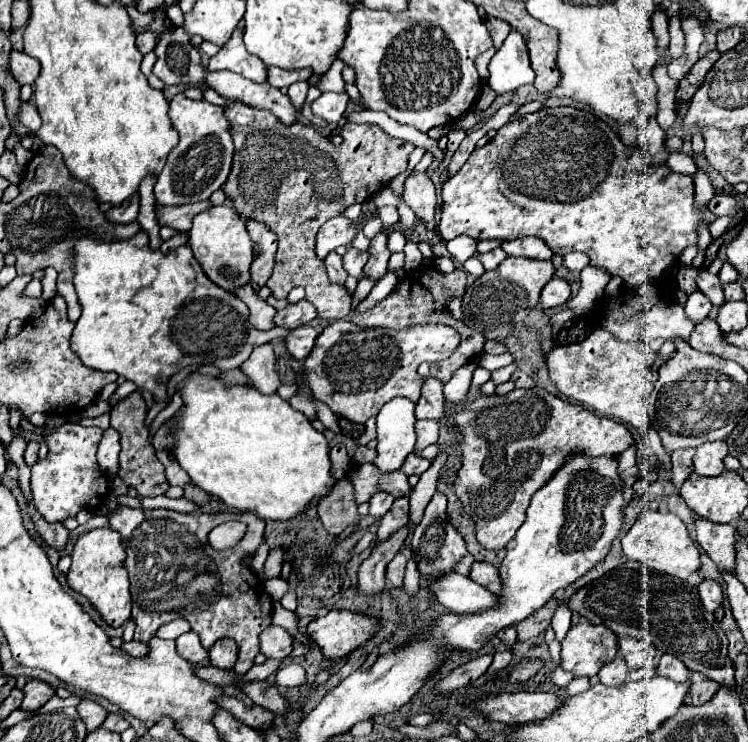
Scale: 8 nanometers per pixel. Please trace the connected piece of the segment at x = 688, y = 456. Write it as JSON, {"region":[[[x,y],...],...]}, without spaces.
{"region":[[[683,448],[671,454],[671,482],[675,490],[681,490],[681,484],[693,472],[693,454],[695,448]]]}

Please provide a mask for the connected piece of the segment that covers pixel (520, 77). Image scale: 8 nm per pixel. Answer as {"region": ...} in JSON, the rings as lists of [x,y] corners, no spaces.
{"region":[[[517,30],[509,32],[499,52],[491,58],[489,72],[491,76],[487,82],[497,94],[513,92],[535,80],[523,34],[517,34]]]}

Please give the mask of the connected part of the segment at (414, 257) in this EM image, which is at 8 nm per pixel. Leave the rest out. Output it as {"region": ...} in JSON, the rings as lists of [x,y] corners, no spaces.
{"region":[[[407,242],[407,246],[405,246],[403,252],[405,252],[405,266],[403,266],[403,270],[413,270],[413,268],[421,266],[423,254],[419,252],[419,248],[417,248],[415,242]]]}

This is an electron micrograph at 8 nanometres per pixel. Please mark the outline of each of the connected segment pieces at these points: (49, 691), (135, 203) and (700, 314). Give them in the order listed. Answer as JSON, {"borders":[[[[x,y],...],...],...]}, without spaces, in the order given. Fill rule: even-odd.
{"borders":[[[[37,678],[29,680],[25,684],[23,692],[25,692],[25,698],[23,698],[21,710],[39,710],[49,698],[55,696],[55,688],[43,680],[37,680]]],[[[133,194],[119,208],[111,208],[105,214],[105,218],[113,224],[129,224],[137,218],[137,214],[139,214],[139,194]]],[[[699,290],[693,292],[693,294],[689,294],[689,298],[687,298],[687,302],[685,302],[685,314],[687,314],[687,318],[689,318],[693,324],[703,322],[703,320],[707,318],[709,310],[711,310],[711,304],[709,304],[709,300],[707,300]]]]}

